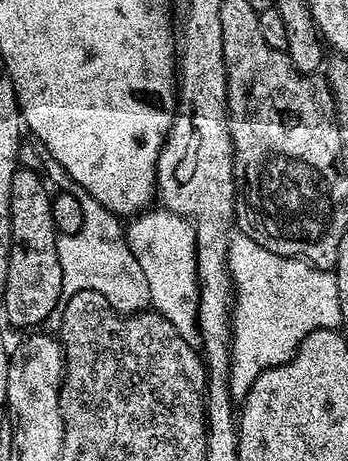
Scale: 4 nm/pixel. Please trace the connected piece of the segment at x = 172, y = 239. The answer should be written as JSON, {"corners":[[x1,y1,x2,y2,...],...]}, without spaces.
{"corners":[[146,210,130,219,125,228,125,241,129,243,135,262,147,277,149,303,185,340,198,339,197,302,197,233,194,221,178,212]]}

